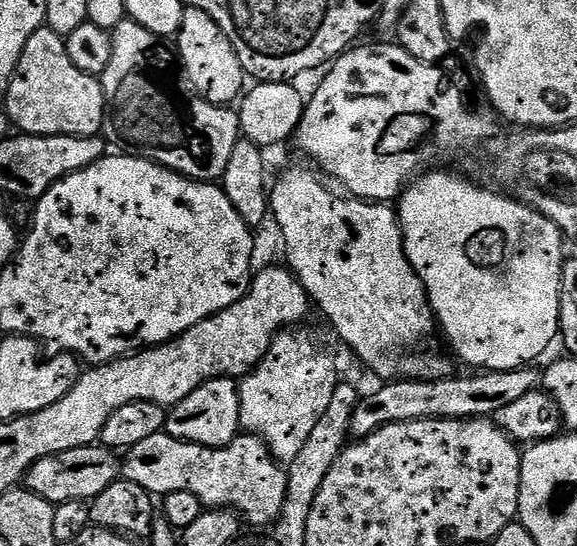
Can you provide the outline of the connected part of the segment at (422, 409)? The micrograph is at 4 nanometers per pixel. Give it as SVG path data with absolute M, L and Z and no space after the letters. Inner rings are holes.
M533 367L508 369L507 371L481 371L478 377L440 377L437 381L418 381L416 379L397 379L385 383L380 392L360 399L351 415L349 432L360 439L371 435L379 427L387 427L396 421L422 421L423 419L468 419L471 417L492 418L503 407L511 407L523 399L523 395L534 392L539 385L538 370Z

